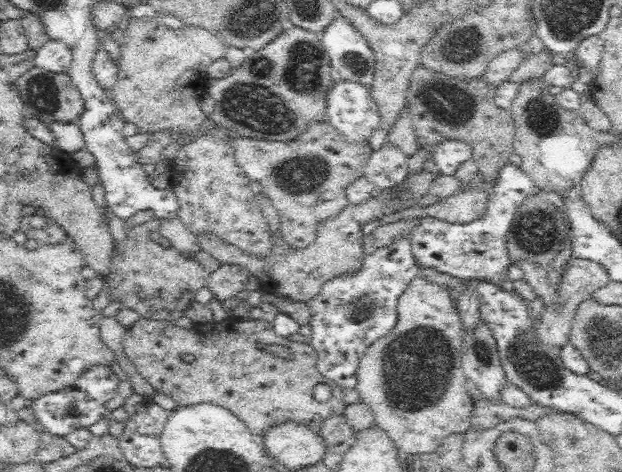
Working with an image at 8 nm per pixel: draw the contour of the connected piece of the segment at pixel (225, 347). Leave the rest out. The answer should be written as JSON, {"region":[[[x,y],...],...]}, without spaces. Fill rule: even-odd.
{"region":[[[139,317],[123,334],[122,345],[128,359],[134,364],[135,369],[142,375],[155,392],[166,394],[175,400],[177,406],[193,406],[199,402],[219,404],[227,408],[245,426],[261,438],[272,426],[285,422],[285,420],[299,420],[308,424],[313,430],[320,430],[323,420],[333,412],[344,412],[342,386],[321,374],[316,366],[316,350],[310,343],[293,341],[287,337],[279,336],[274,330],[272,322],[262,319],[247,320],[230,327],[229,322],[216,322],[200,324],[191,330],[176,326],[173,321],[156,321]],[[258,343],[269,346],[285,346],[291,352],[291,358],[281,358],[273,352],[258,349]],[[184,354],[193,354],[196,360],[186,363],[181,360]],[[317,382],[327,382],[333,388],[331,400],[325,404],[315,402],[311,388]]]}

